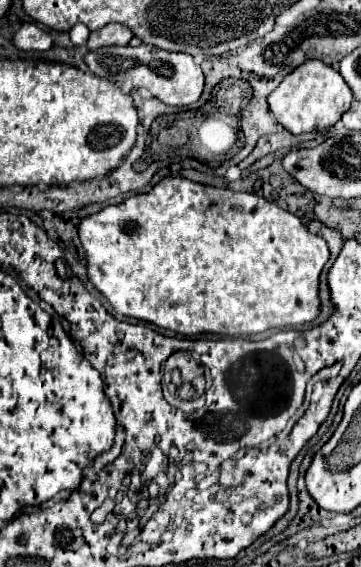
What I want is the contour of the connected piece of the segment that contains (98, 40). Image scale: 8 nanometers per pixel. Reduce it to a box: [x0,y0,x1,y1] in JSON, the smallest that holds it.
[88,23,132,51]

